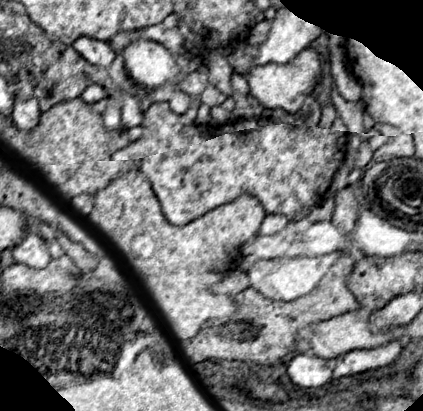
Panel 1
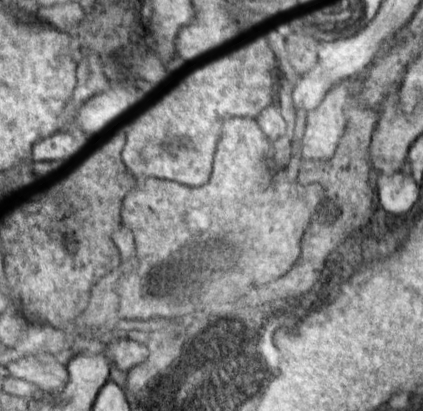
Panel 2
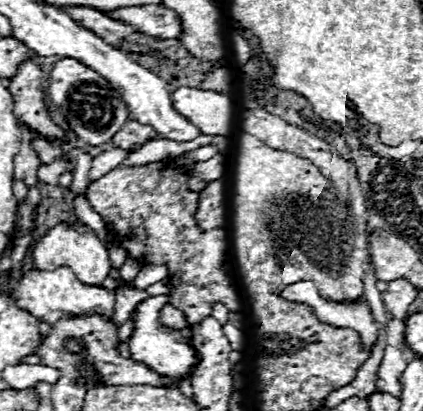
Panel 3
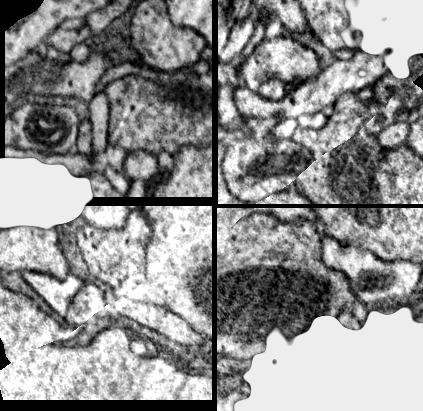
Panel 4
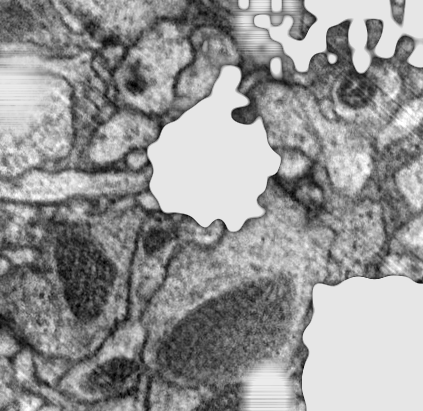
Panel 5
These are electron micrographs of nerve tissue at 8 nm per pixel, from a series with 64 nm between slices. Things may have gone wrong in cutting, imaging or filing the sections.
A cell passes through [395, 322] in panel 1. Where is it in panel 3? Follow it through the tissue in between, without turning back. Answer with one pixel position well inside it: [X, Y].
[157, 20]

